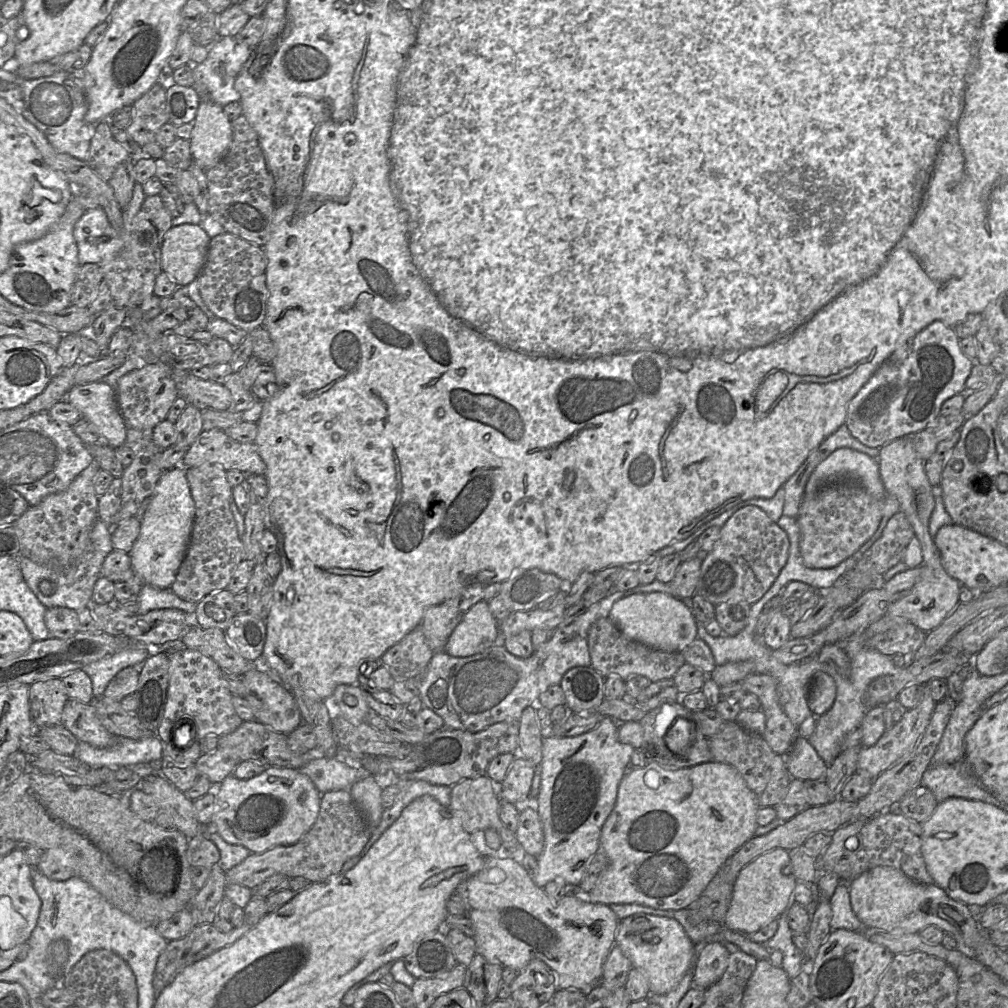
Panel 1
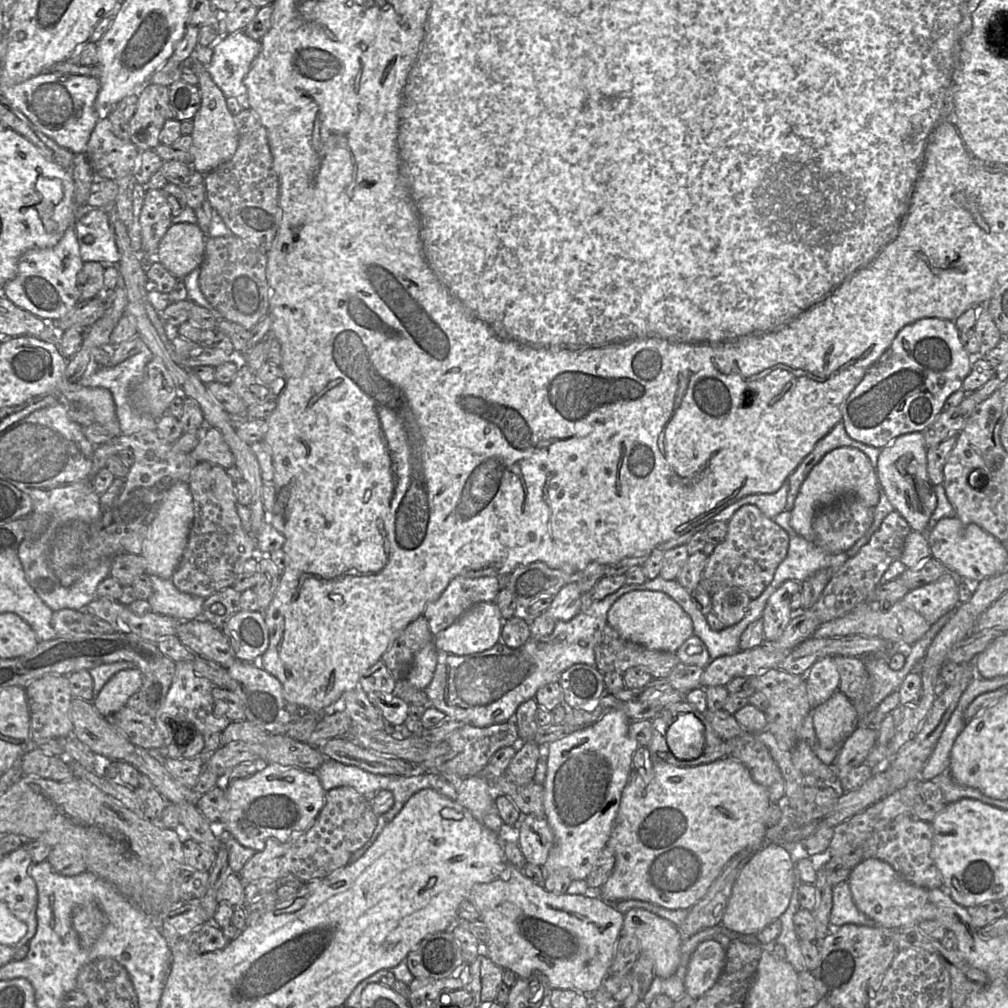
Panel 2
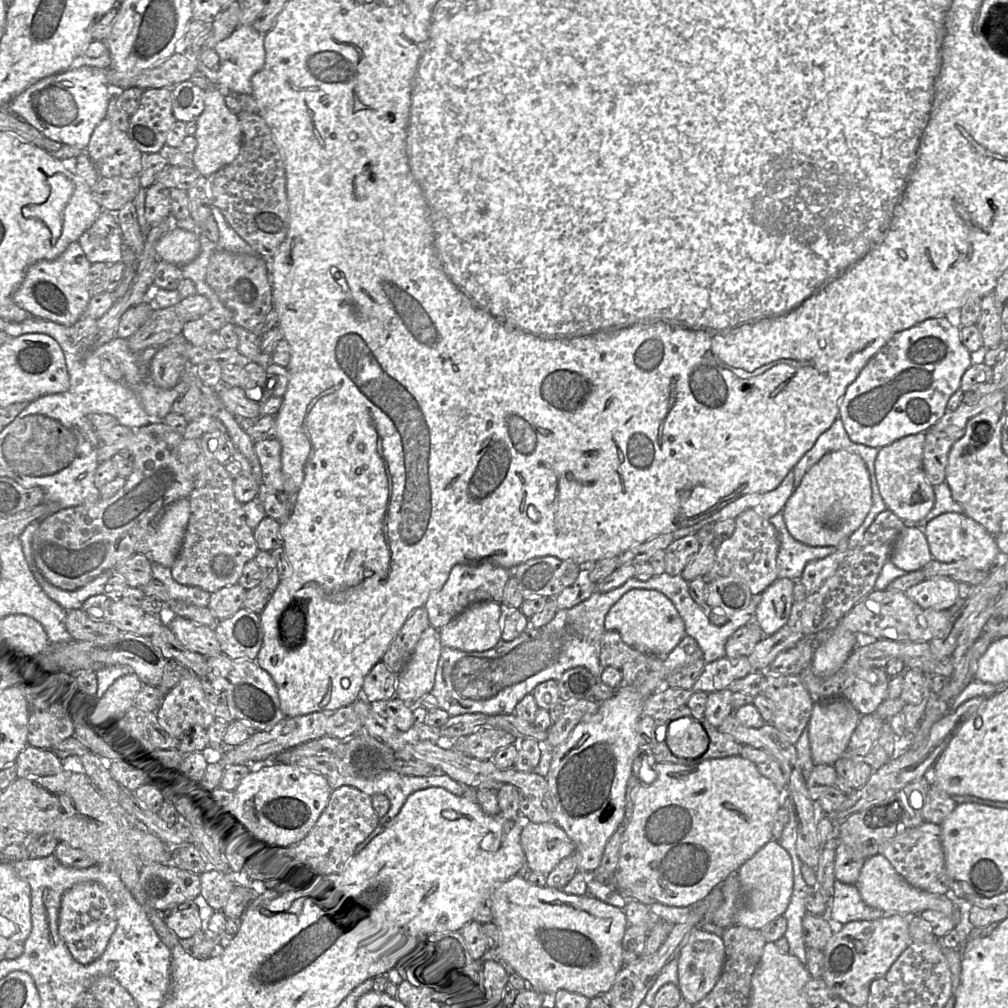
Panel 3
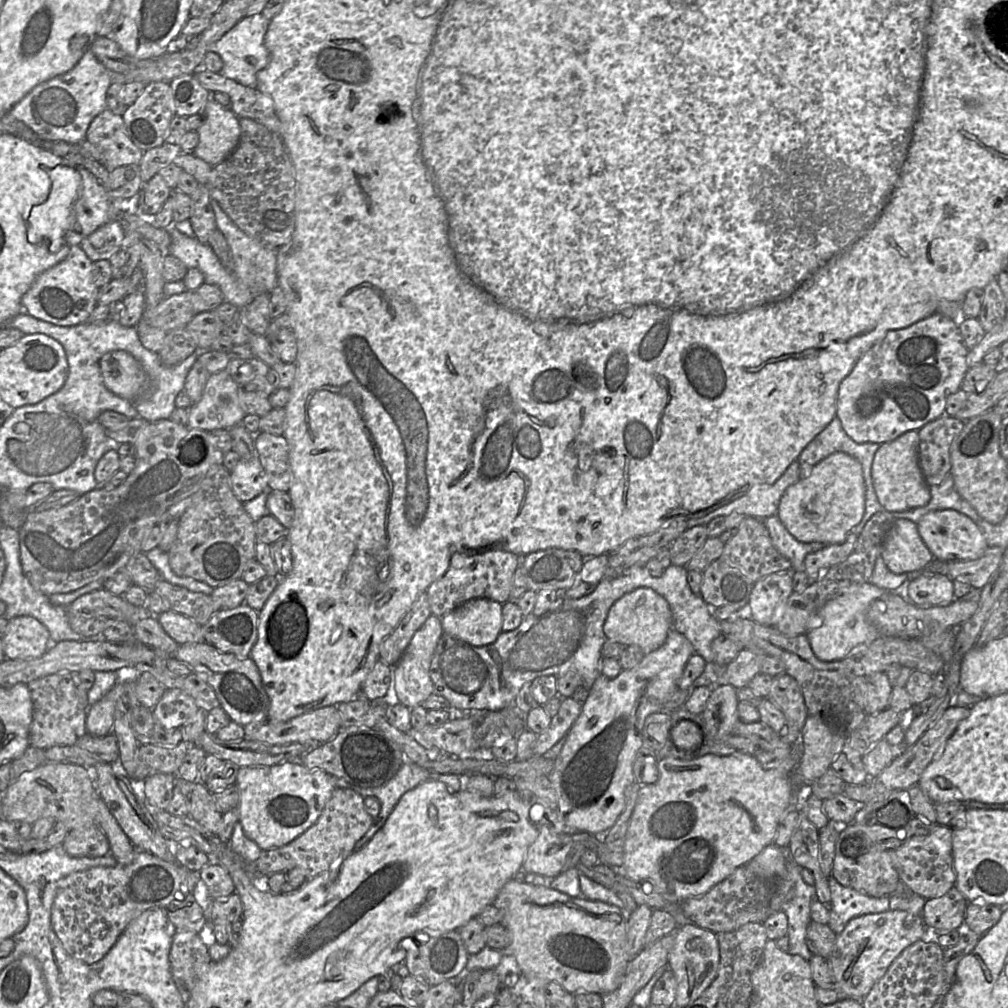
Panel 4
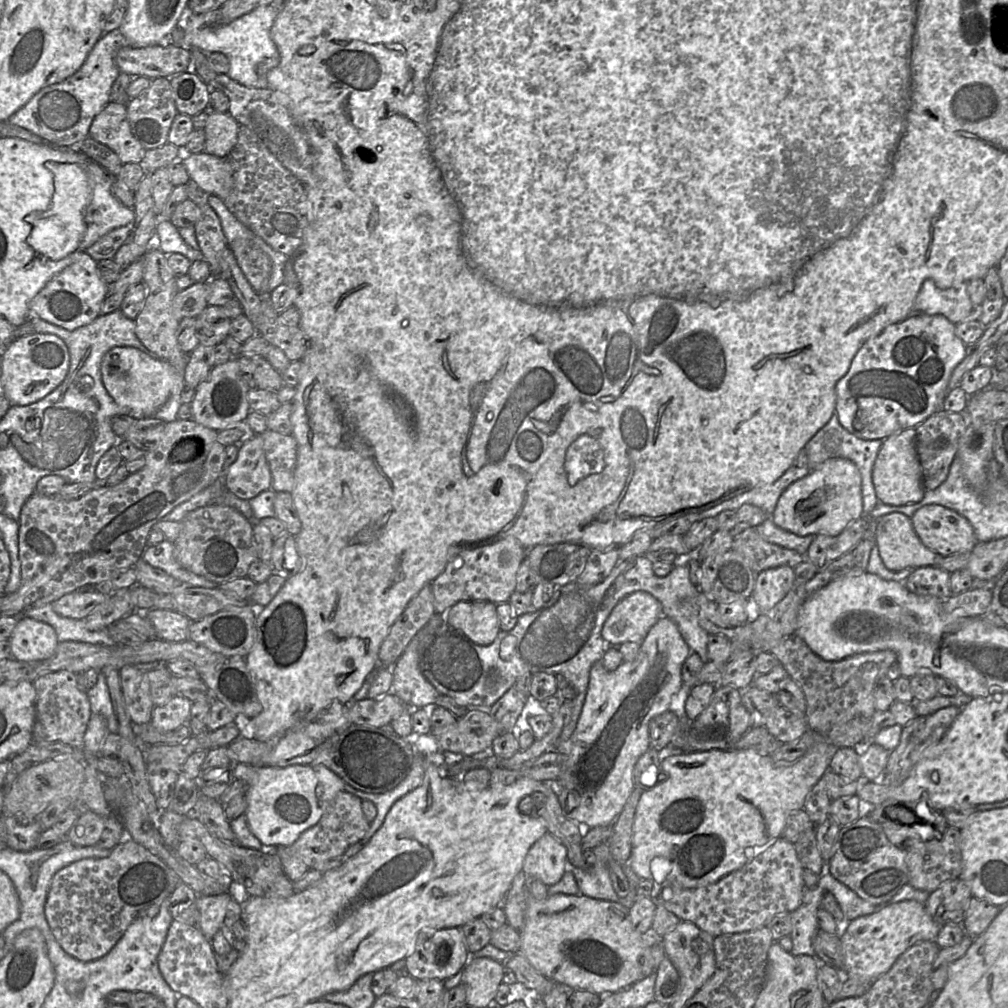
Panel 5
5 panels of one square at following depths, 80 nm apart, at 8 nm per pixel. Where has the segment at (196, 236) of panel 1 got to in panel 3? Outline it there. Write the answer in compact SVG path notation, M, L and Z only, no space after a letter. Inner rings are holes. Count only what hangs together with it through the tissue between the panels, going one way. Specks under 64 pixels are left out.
M178 227L170 229L156 243L159 259L183 267L195 260L201 250L199 233Z

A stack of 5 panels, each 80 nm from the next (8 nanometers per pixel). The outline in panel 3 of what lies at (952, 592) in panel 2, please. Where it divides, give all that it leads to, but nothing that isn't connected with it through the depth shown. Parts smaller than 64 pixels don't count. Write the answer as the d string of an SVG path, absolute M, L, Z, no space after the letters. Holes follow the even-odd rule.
M949 577L925 578L905 593L923 609L950 610L960 601L957 583Z

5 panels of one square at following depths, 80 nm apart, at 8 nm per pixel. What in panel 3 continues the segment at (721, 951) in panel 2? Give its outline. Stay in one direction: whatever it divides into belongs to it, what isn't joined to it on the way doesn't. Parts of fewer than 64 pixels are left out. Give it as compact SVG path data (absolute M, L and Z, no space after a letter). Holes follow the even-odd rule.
M694 929L685 939L678 952L678 983L677 987L682 999L689 1004L702 1000L718 981L725 959L725 946L720 936L703 930Z

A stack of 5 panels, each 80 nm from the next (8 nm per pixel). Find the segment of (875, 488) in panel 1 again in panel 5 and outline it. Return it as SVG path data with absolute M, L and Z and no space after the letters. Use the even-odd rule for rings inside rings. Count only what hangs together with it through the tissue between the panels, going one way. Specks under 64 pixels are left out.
M831 458L804 478L791 484L780 496L771 517L779 528L798 536L837 536L862 515L863 499L859 469L848 459Z

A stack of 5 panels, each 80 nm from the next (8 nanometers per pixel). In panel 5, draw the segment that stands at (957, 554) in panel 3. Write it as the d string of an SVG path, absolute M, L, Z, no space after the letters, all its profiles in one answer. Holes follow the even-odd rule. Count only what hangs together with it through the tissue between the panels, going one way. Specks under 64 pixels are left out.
M927 504L911 517L921 542L939 556L971 553L978 543L971 523L956 511Z

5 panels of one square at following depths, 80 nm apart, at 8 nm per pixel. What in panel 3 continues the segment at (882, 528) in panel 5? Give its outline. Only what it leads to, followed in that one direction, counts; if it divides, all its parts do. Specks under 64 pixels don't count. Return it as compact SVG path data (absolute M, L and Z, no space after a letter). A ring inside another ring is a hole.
M906 524L895 541L890 561L905 572L921 569L933 559L923 529Z

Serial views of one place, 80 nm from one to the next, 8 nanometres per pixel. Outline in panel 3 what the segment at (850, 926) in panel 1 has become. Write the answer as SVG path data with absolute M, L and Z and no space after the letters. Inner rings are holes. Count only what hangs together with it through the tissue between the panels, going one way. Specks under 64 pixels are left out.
M835 879L829 918L846 924L856 920L875 920L887 916L884 911L867 905L855 884L845 884Z

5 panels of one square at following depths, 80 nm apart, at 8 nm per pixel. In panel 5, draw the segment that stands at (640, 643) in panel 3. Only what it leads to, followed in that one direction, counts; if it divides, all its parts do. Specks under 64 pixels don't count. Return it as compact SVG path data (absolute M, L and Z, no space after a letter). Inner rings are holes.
M637 591L622 599L611 611L602 628L608 647L643 640L662 616L660 602L650 593Z

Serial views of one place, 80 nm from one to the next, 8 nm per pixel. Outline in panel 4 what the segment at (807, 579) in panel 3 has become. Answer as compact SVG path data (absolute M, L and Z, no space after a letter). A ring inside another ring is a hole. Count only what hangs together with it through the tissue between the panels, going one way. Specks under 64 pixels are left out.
M850 532L843 543L826 545L819 551L806 555L803 565L809 584L820 579L823 572L843 562L853 551L858 535Z

